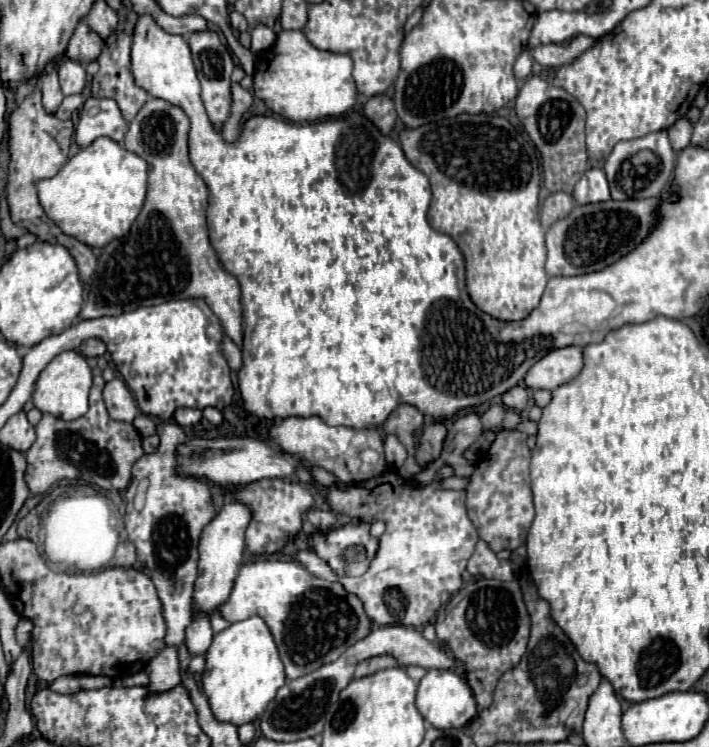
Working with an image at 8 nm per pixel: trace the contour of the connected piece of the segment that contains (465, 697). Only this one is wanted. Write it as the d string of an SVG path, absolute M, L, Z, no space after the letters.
M429 669L427 675L419 681L417 709L429 725L439 727L443 731L465 727L477 715L477 703L471 687L467 685L467 679L447 669Z

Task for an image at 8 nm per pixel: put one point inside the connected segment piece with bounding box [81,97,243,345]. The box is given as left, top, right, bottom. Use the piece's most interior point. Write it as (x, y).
(167, 255)

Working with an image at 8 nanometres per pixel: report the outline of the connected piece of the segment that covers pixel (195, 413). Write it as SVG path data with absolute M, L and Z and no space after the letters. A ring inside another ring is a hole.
M179 407L175 411L175 417L173 417L181 427L185 425L193 425L193 423L199 423L201 419L201 411L199 409L189 409L189 407Z

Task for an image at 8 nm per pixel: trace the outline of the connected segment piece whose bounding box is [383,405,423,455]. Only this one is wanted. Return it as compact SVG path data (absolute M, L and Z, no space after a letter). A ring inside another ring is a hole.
M399 405L385 421L383 429L385 433L395 435L413 455L413 443L415 437L421 433L423 427L423 413L415 409L413 405Z

